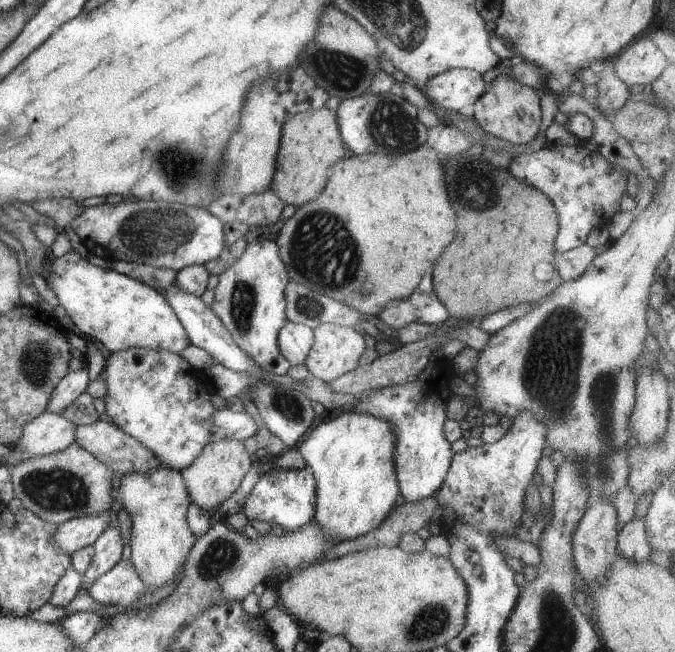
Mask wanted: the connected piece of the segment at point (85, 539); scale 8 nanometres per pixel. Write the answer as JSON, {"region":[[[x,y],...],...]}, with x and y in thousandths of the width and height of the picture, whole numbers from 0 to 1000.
{"region":[[[160,787],[151,791],[120,791],[99,798],[86,804],[86,813],[80,819],[80,834],[86,834],[95,847],[110,850],[120,840],[136,837],[142,825],[163,804],[166,798]]]}

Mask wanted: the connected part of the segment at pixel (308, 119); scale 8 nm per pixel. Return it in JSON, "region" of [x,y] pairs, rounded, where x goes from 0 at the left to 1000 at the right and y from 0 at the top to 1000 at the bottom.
{"region":[[[458,166],[421,189],[409,239],[409,264],[400,279],[400,290],[422,314],[430,313],[440,321],[468,307],[483,288],[490,255],[517,236],[498,178],[495,167]]]}

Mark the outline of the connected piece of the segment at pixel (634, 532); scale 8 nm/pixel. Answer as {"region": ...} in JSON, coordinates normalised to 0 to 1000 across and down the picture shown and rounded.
{"region":[[[938,794],[914,822],[914,848],[927,859],[963,860],[966,850],[957,819],[956,794]]]}

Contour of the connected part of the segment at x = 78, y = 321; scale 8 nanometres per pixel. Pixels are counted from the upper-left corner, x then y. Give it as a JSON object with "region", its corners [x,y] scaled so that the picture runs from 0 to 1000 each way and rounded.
{"region":[[[107,377],[98,390],[79,394],[76,400],[71,437],[120,515],[145,521],[166,543],[212,534],[267,544],[273,534],[281,531],[271,497],[241,449],[191,423],[138,406]]]}

